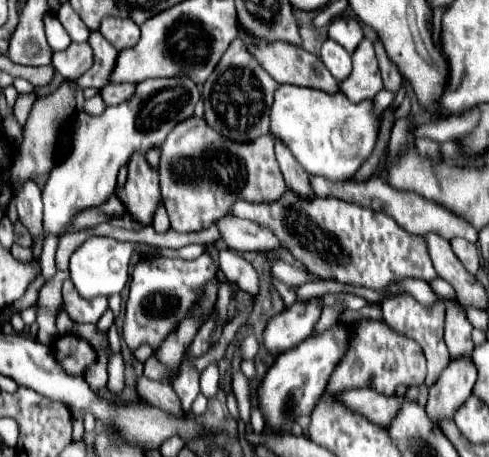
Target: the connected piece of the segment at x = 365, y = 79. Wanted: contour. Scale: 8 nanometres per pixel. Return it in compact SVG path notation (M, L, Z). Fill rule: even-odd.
M364 38L352 54L354 70L350 78L340 82L340 90L346 94L350 102L362 102L374 98L384 86L380 78L378 60L374 54L374 46L368 38Z

